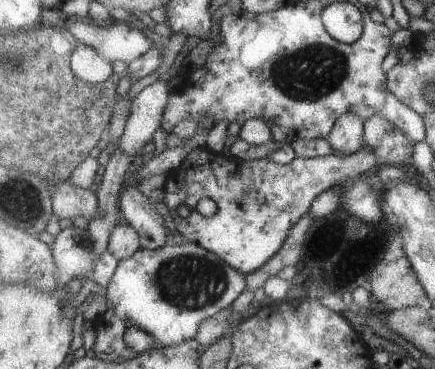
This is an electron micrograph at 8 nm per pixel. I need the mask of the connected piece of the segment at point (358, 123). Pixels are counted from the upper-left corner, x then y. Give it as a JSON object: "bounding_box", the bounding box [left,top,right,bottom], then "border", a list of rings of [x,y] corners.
{"bounding_box":[329,112,365,157],"border":[[[345,112],[336,124],[329,142],[335,146],[335,154],[346,157],[358,153],[365,146],[365,118]]]}

